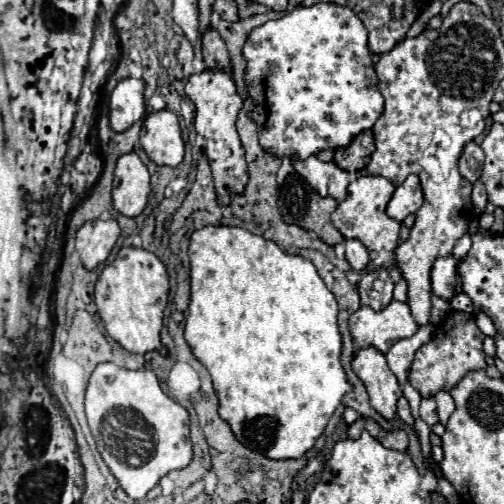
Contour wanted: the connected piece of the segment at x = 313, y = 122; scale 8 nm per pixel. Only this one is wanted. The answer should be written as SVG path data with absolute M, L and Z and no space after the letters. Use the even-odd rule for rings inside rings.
M316 3L312 7L298 7L292 13L284 15L282 19L268 21L262 27L254 29L252 35L248 37L248 43L244 45L244 57L248 61L248 69L246 69L248 91L250 91L250 95L254 97L254 103L256 103L256 111L252 113L252 117L260 125L260 145L264 149L272 151L278 157L298 155L298 159L308 159L310 155L316 155L322 149L346 147L360 131L372 129L374 123L376 123L376 119L380 117L380 113L384 109L384 99L382 99L382 95L378 91L378 79L376 79L374 63L372 63L370 51L368 51L368 35L366 35L366 29L364 29L362 21L348 7L340 7L340 5L334 5L334 3Z

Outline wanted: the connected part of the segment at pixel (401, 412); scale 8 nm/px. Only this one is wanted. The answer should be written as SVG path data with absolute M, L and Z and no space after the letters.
M404 397L398 401L398 417L400 417L406 425L410 425L410 427L414 429L414 417L412 417L412 413L410 413L410 405L408 405L408 401L406 401Z

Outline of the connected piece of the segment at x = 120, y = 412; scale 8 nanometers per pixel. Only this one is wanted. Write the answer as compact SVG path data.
M100 363L88 383L86 391L86 417L96 439L98 451L110 471L120 481L120 487L132 499L144 499L146 493L160 483L164 475L174 469L184 469L192 461L192 443L190 443L190 415L188 411L172 401L160 387L158 377L148 369L122 369L114 363Z

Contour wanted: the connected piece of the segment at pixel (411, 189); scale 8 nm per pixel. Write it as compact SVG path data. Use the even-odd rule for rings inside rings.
M408 175L406 181L396 187L386 207L386 213L396 221L404 221L408 215L416 213L422 207L422 203L424 203L424 197L422 197L420 179L416 175Z

